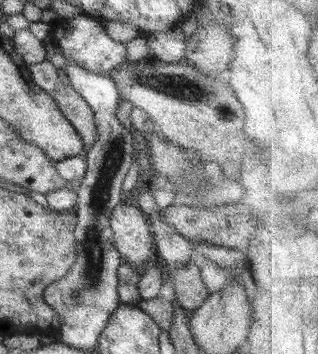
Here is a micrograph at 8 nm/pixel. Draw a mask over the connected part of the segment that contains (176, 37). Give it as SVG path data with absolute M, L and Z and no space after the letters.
M182 22L166 32L146 35L148 46L151 50L151 58L160 59L165 63L177 63L185 61L187 38L182 33Z

